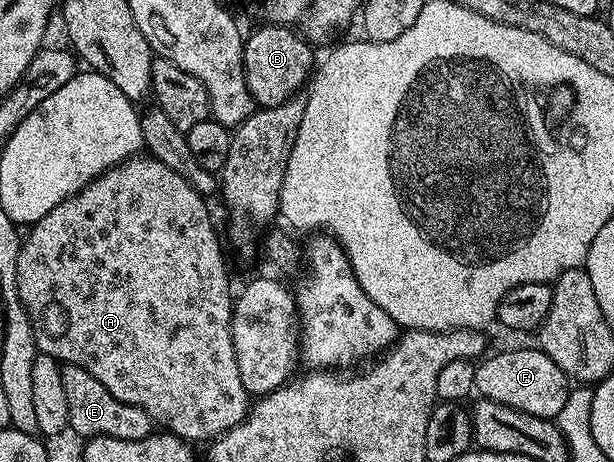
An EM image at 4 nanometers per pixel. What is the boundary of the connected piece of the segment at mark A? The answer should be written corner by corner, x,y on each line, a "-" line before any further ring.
134,155
114,169
100,173
87,188
47,211
47,215
43,215
43,219
36,221
24,234
17,260
17,290
25,314
33,324
37,352
51,355
66,365
83,367
83,371
95,375
95,379
99,379
99,383
103,383
115,399
147,411
149,418
162,430
174,433
186,443
212,442
244,421
251,408
251,395
241,378
233,342
235,293
229,290
229,269
225,266
225,253
221,250
223,237
213,226
209,204
183,175
171,171
167,163
159,163
148,155

